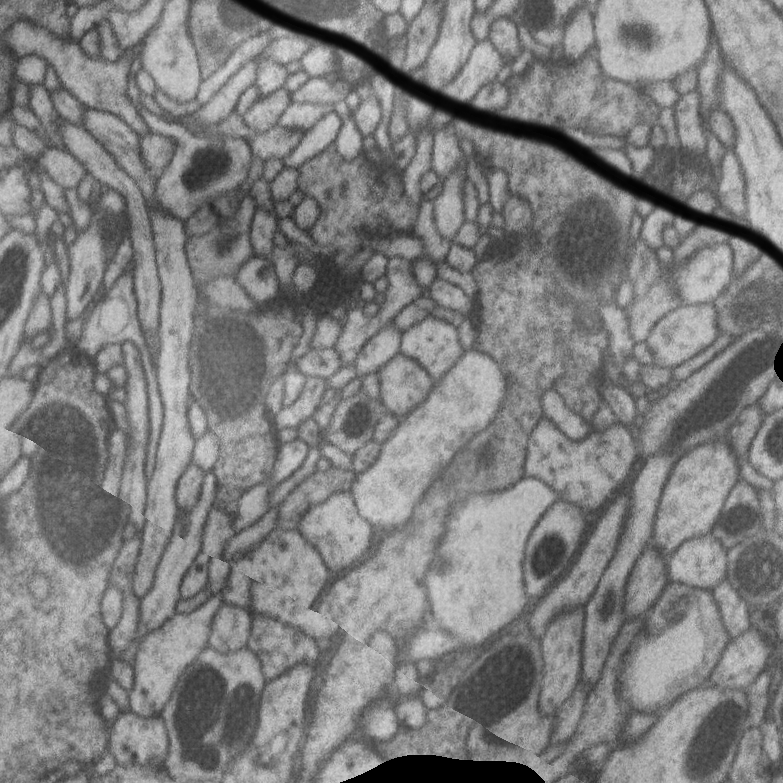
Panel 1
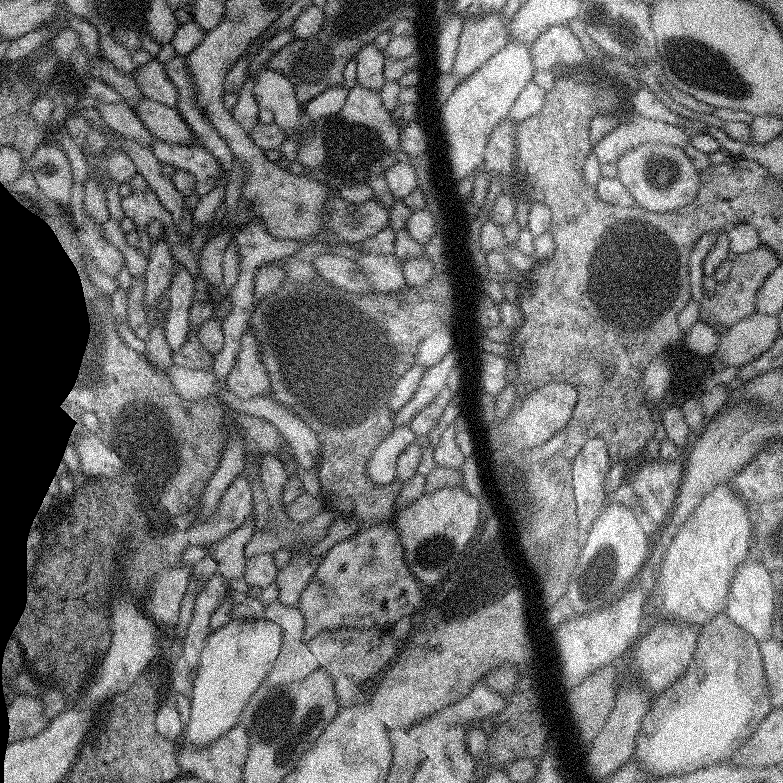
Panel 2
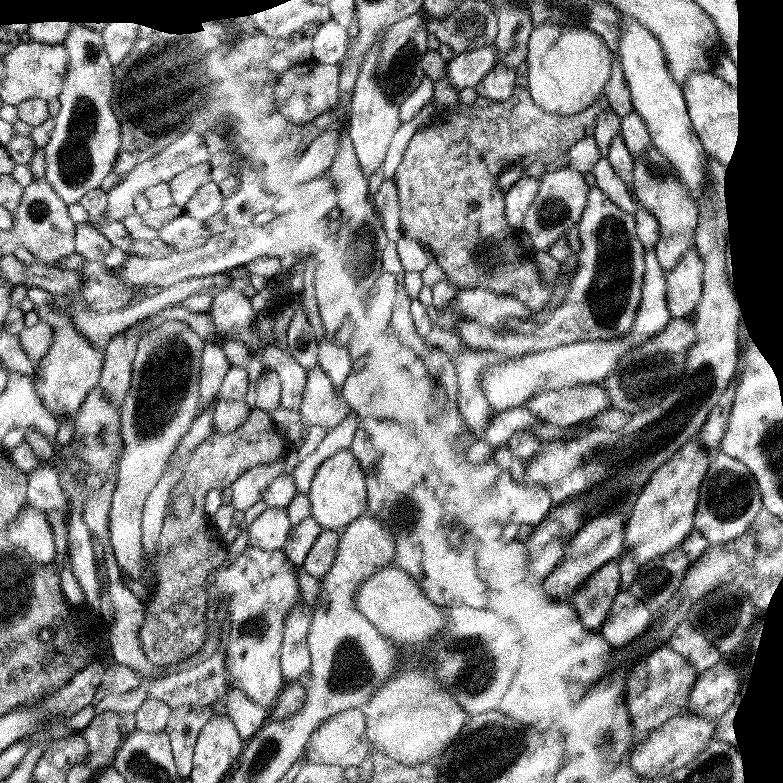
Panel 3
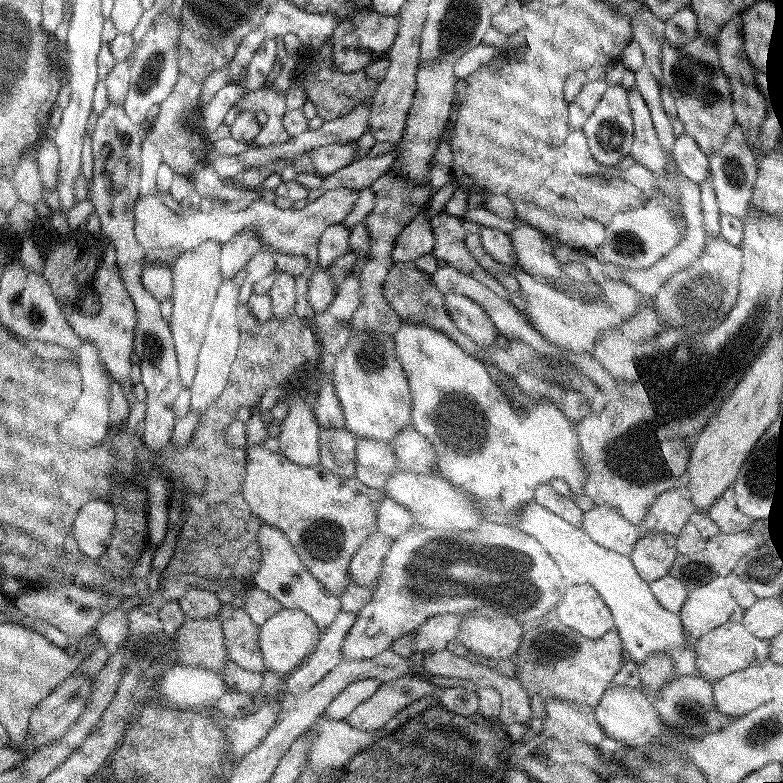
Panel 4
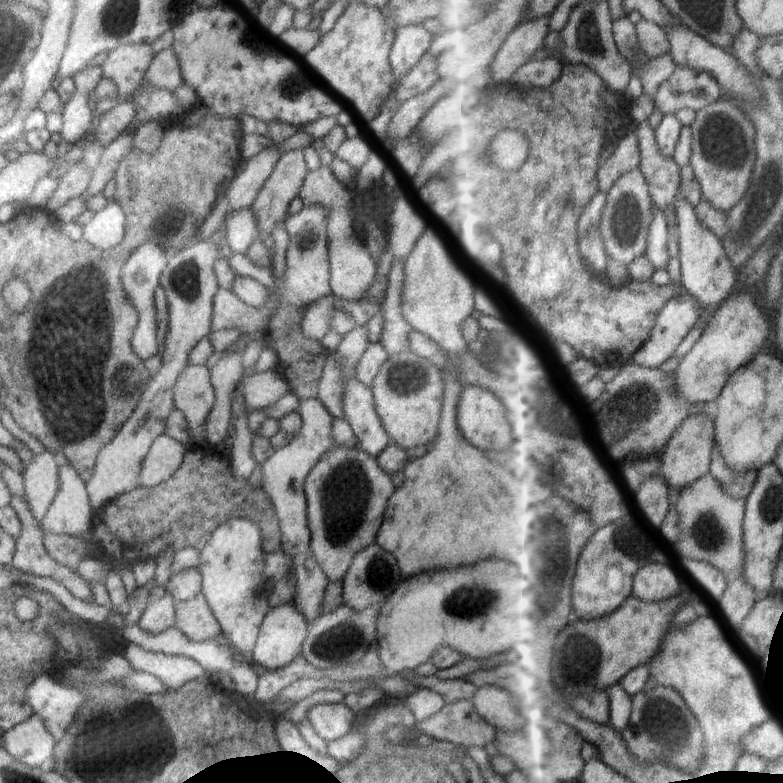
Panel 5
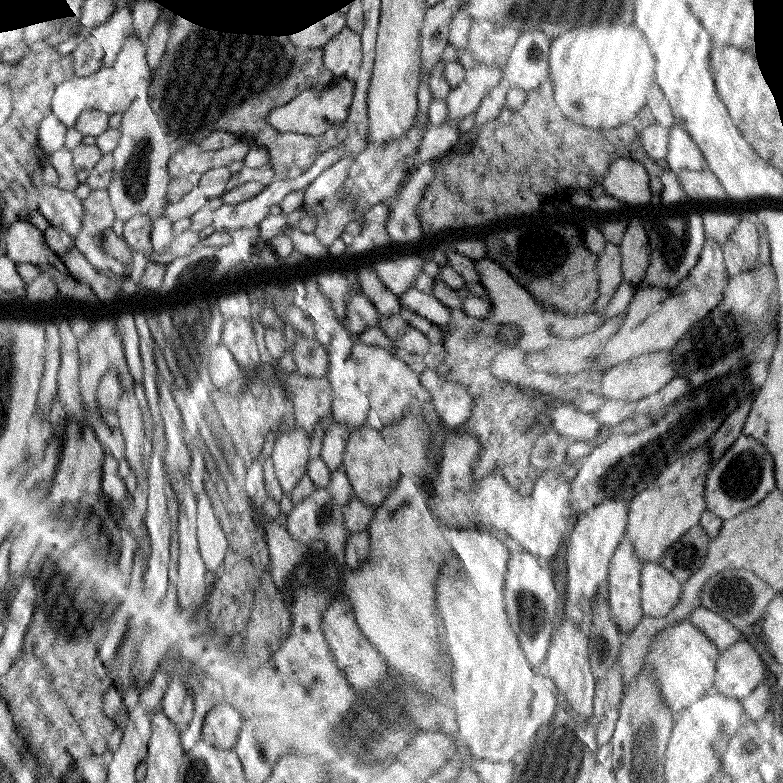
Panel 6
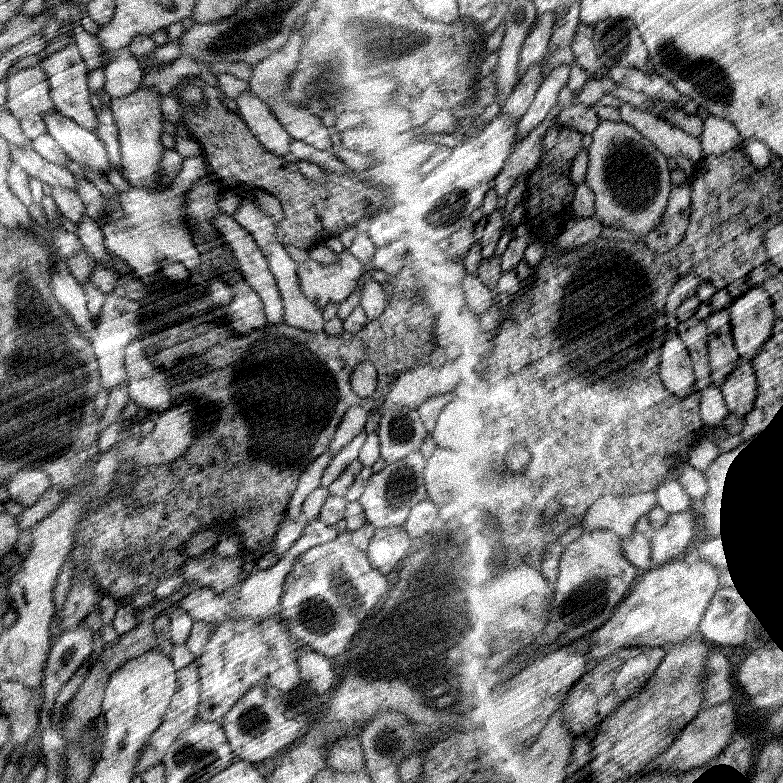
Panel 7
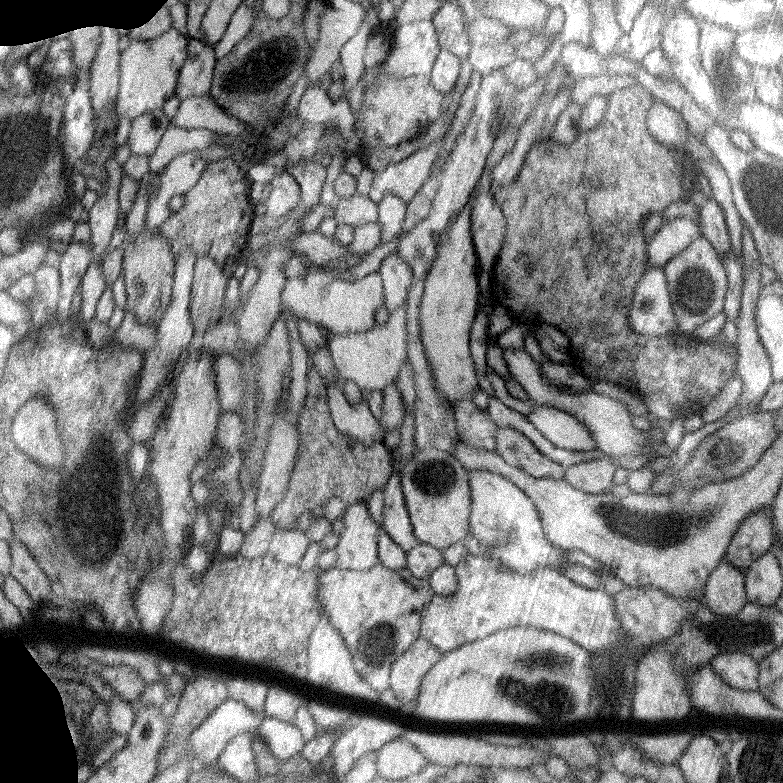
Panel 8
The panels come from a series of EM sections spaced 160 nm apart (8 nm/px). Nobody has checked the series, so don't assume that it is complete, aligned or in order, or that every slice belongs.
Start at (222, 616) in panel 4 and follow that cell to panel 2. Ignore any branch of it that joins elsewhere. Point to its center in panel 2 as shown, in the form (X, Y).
(347, 658)

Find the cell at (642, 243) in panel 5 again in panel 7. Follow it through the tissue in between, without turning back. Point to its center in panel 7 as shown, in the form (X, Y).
(630, 183)

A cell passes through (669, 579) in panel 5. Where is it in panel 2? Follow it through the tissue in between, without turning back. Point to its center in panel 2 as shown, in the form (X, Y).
(753, 599)

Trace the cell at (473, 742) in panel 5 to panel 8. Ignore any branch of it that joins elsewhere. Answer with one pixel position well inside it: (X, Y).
(454, 748)

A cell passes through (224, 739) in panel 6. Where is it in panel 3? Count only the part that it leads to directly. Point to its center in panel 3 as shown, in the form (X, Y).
(154, 716)

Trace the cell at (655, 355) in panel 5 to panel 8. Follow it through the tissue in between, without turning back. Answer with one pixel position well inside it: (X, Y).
(753, 363)

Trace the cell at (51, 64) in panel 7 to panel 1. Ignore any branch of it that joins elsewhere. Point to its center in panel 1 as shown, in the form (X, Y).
(101, 85)

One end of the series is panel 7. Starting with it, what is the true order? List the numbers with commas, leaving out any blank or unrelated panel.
7, 2, 1, 6, 3, 4, 8, 5

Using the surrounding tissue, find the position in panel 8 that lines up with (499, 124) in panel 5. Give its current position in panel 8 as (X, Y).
(537, 191)

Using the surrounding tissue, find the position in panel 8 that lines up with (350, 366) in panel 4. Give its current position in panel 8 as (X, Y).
(420, 487)

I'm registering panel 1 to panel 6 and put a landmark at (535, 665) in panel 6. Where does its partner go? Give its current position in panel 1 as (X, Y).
(527, 610)

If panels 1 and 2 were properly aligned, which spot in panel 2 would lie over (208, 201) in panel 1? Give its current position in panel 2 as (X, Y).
(299, 210)

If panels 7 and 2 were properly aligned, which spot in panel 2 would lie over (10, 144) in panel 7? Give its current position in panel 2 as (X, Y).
(61, 103)

